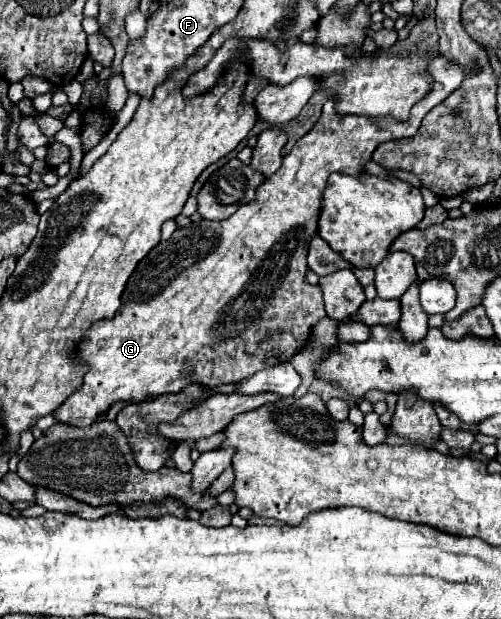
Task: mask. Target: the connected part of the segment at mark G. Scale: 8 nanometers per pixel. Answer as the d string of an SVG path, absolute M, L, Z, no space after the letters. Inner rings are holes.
M438 54L436 58L432 58L432 62L428 62L428 74L432 74L432 80L434 80L434 86L432 90L412 106L410 110L410 118L406 122L400 122L396 118L370 118L370 116L340 116L340 122L338 122L338 116L332 112L328 114L328 102L324 104L324 110L322 110L322 116L320 120L316 122L316 126L296 142L296 146L292 148L292 152L288 156L284 156L282 160L282 166L270 176L264 180L264 184L258 188L258 196L254 202L238 208L230 218L222 220L222 222L212 222L212 220L200 220L188 228L178 228L170 240L162 240L154 250L150 250L150 254L138 264L138 268L134 270L134 274L130 276L124 292L122 292L122 306L118 308L116 316L112 320L100 320L96 322L88 332L86 332L86 338L78 344L76 348L76 360L78 364L86 364L88 366L88 372L84 374L84 384L80 390L76 390L60 408L56 408L52 414L58 422L62 424L72 424L72 426L90 426L98 420L100 414L108 412L108 408L114 404L114 402L128 402L128 400L134 400L134 402L146 402L146 400L152 400L156 398L156 394L170 394L170 392L180 392L184 390L190 382L198 380L206 386L222 386L222 384L230 384L230 382L238 382L242 378L248 378L250 374L256 374L258 370L264 370L264 368L270 368L272 364L278 364L278 360L282 362L288 362L294 354L298 354L308 342L310 338L310 330L312 326L322 320L326 316L324 312L324 300L322 300L322 290L320 286L310 286L306 284L306 272L308 272L308 264L306 264L306 254L308 254L308 244L310 244L310 238L316 234L318 230L318 214L320 214L320 198L322 198L322 192L328 184L328 176L332 172L344 172L344 174L350 174L350 176L356 176L360 172L364 172L364 166L366 162L372 158L372 152L378 148L378 144L386 142L386 140L402 140L402 138L410 138L418 132L420 128L420 122L422 118L434 108L438 106L440 102L444 102L446 96L450 96L450 92L454 92L462 80L464 80L464 68L456 62L450 62L446 60L442 54ZM262 346L268 346L266 348L266 358L250 358L250 362L230 362L230 360L224 360L226 356L234 358L234 356L256 356L256 352L262 348Z

